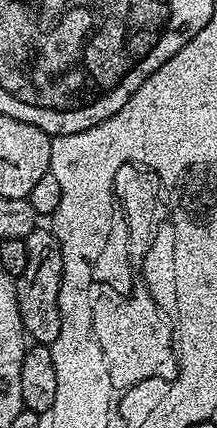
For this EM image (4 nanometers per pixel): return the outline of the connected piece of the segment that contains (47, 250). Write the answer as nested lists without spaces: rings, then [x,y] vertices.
[[[45,226],[35,227],[32,233],[28,233],[26,248],[28,249],[28,265],[24,265],[24,273],[16,277],[16,301],[20,305],[20,321],[24,325],[27,336],[35,344],[49,345],[60,337],[60,281],[62,280],[62,250],[60,241],[54,236],[53,230],[44,229]]]

